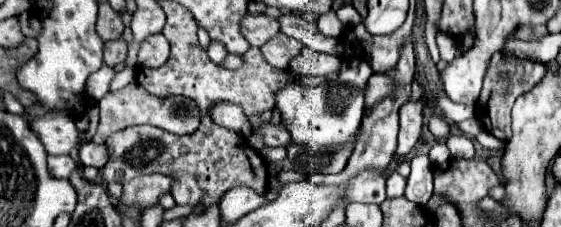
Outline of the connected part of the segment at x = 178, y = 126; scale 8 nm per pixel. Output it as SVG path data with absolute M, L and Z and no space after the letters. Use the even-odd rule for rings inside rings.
M128 84L126 88L118 90L118 92L108 92L98 102L98 108L100 108L100 124L94 134L96 144L104 144L110 134L124 130L128 126L136 126L136 124L156 126L156 128L162 128L172 134L190 134L200 124L196 102L192 102L188 98L176 98L176 96L156 98L156 96L148 94L140 84Z

